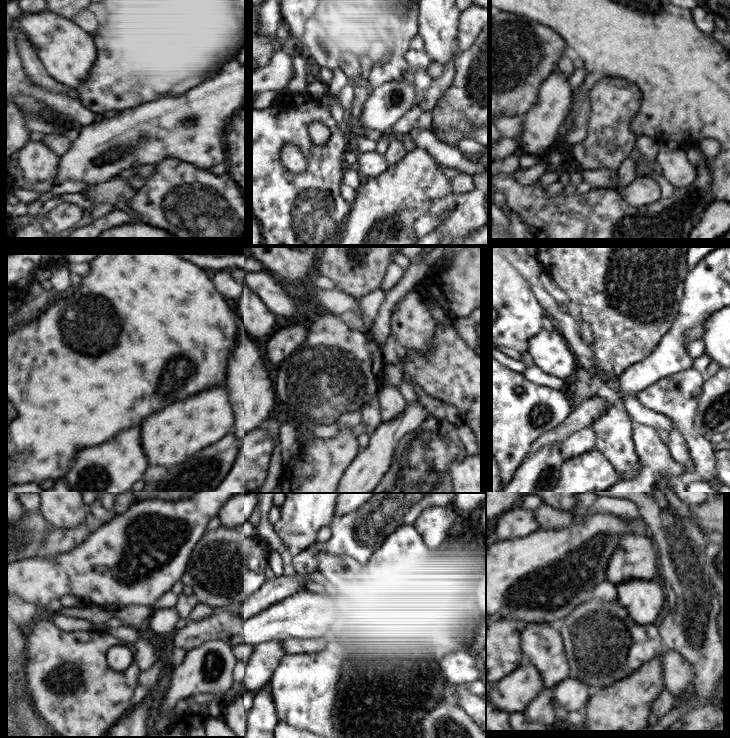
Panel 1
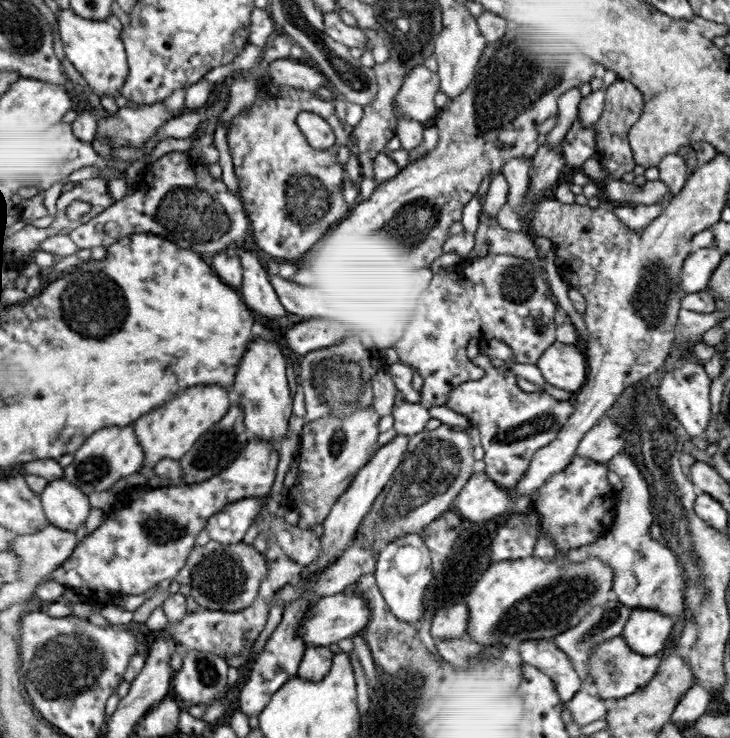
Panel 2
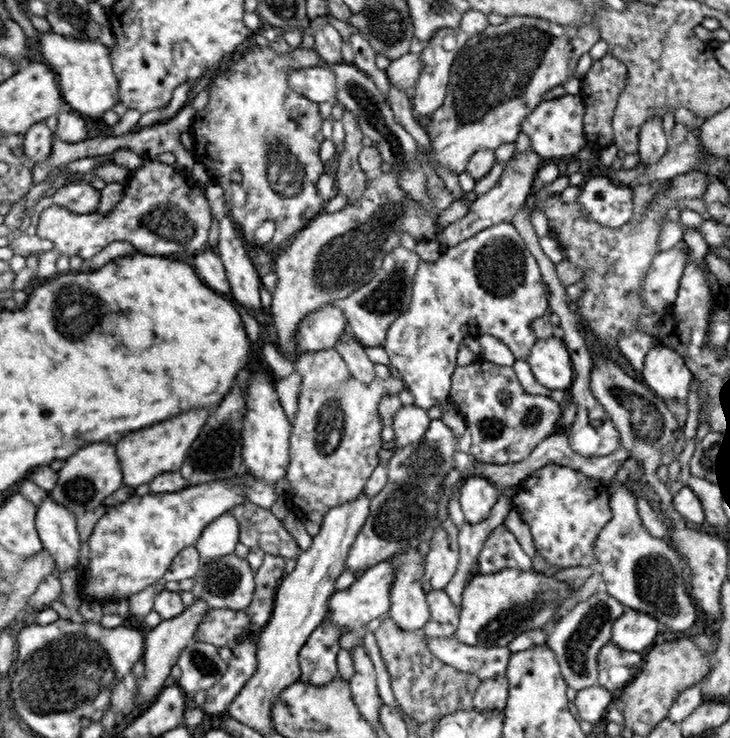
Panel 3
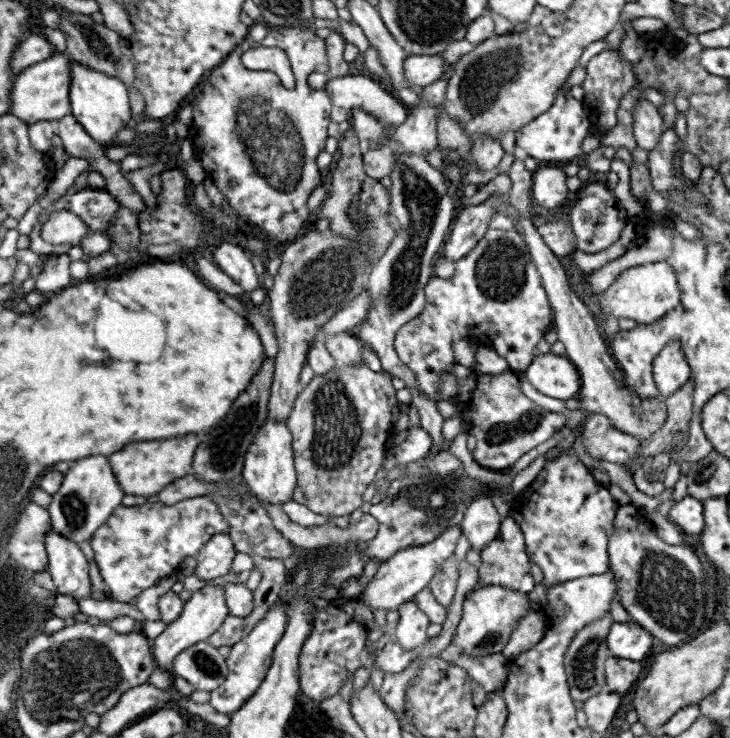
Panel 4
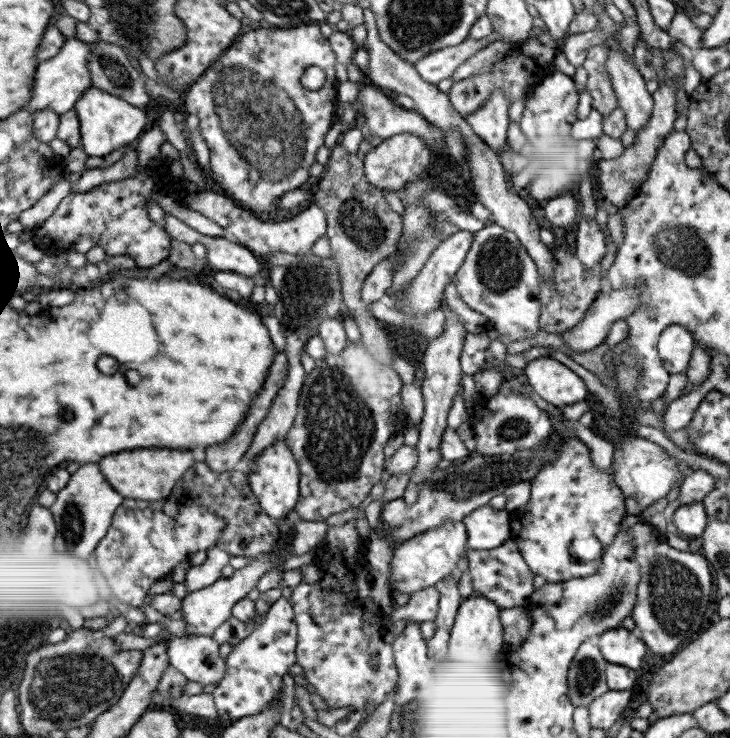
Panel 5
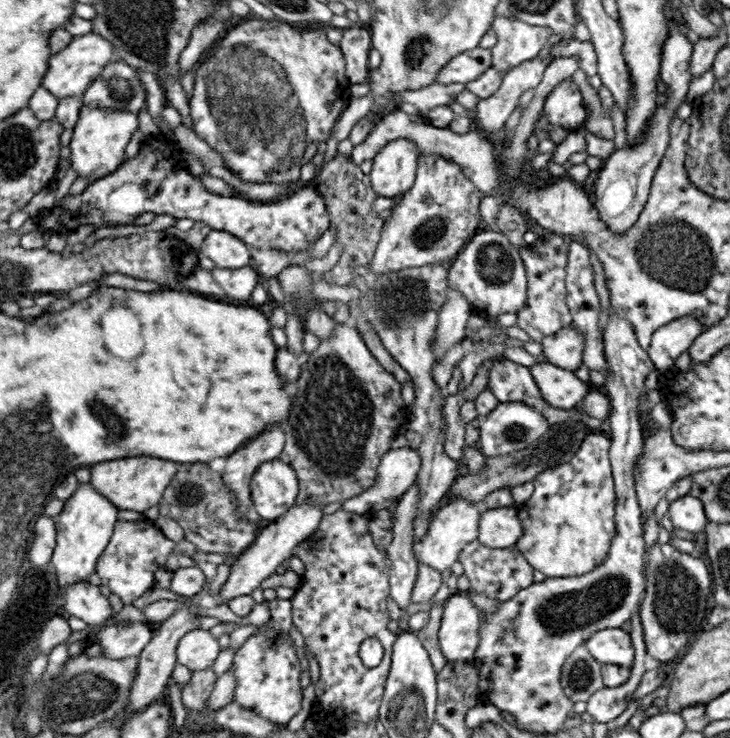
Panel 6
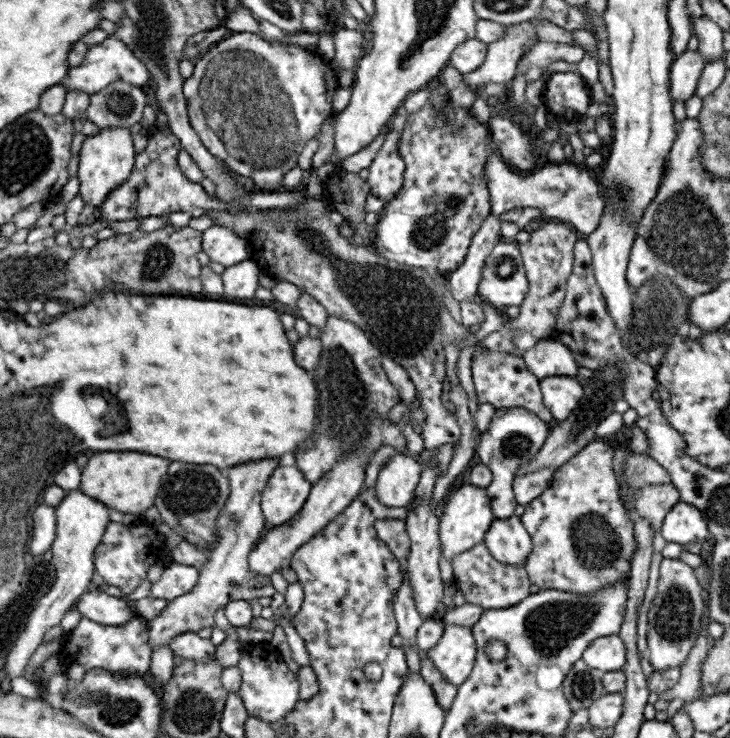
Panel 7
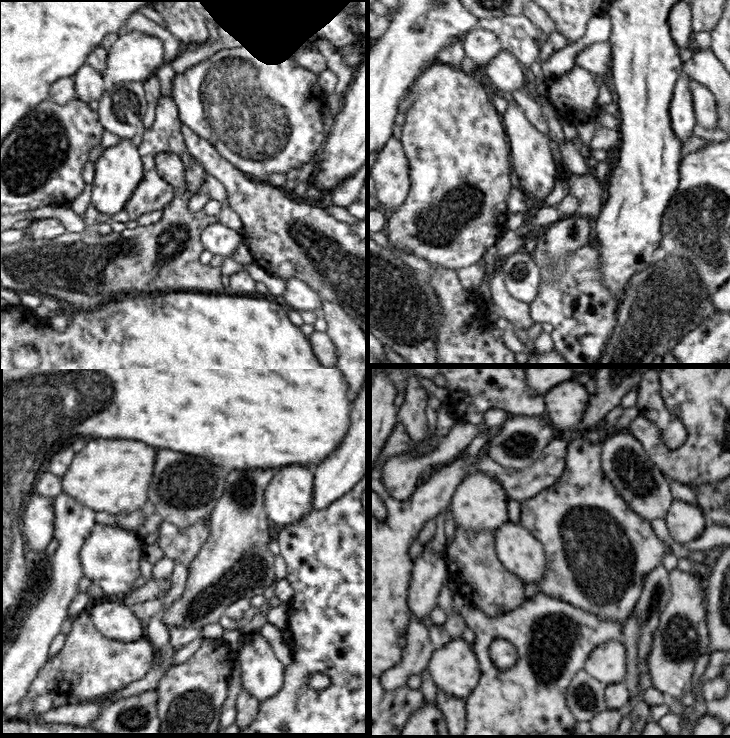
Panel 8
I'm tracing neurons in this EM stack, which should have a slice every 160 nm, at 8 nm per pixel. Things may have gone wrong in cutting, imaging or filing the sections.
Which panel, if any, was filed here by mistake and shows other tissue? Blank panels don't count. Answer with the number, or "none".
none

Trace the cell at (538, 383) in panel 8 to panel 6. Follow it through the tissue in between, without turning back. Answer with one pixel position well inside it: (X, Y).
(564, 349)

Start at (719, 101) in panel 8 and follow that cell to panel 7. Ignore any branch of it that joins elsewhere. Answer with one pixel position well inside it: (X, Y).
(710, 39)

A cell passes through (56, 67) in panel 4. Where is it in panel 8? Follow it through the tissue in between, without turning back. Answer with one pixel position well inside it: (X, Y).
(133, 58)

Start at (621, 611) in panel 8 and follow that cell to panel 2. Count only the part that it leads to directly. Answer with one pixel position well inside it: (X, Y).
(575, 506)

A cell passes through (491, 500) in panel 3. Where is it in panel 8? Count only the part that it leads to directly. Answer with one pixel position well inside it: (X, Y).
(518, 551)

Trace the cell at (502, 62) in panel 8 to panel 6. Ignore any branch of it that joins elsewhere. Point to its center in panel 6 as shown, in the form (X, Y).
(517, 42)

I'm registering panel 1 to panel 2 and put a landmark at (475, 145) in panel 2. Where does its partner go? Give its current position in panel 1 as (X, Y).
(458, 137)

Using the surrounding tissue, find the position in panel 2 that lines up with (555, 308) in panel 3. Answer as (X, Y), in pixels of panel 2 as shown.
(569, 323)

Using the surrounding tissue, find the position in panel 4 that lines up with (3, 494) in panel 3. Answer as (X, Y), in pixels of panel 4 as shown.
(5, 499)

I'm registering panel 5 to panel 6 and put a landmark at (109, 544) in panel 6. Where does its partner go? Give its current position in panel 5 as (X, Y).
(108, 538)

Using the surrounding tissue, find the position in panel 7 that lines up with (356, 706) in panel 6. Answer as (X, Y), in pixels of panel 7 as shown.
(357, 719)

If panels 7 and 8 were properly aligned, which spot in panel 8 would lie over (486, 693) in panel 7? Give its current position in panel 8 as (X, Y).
(497, 697)

